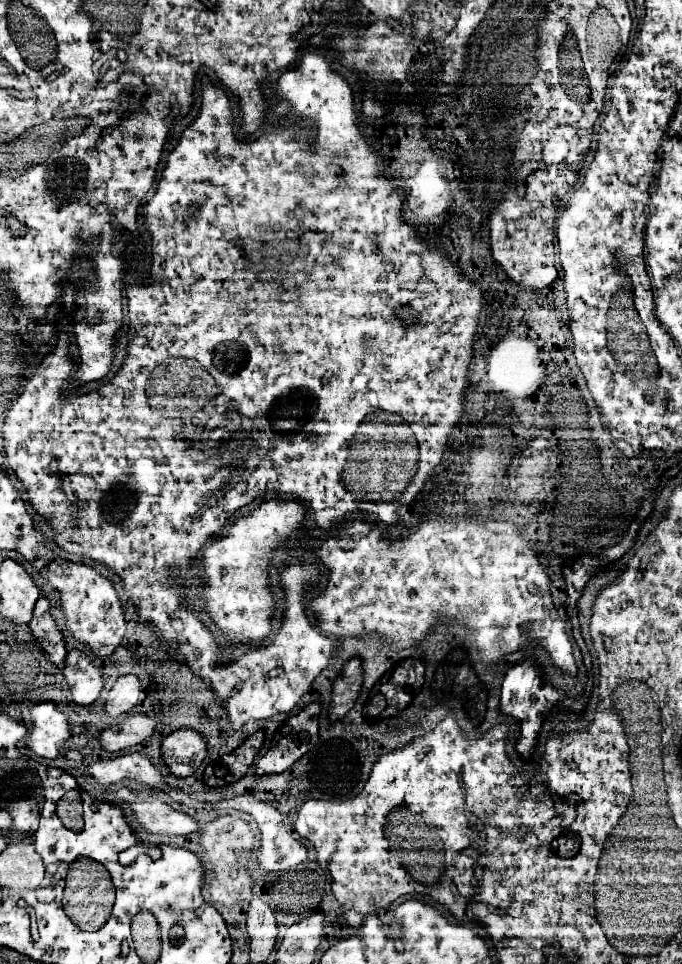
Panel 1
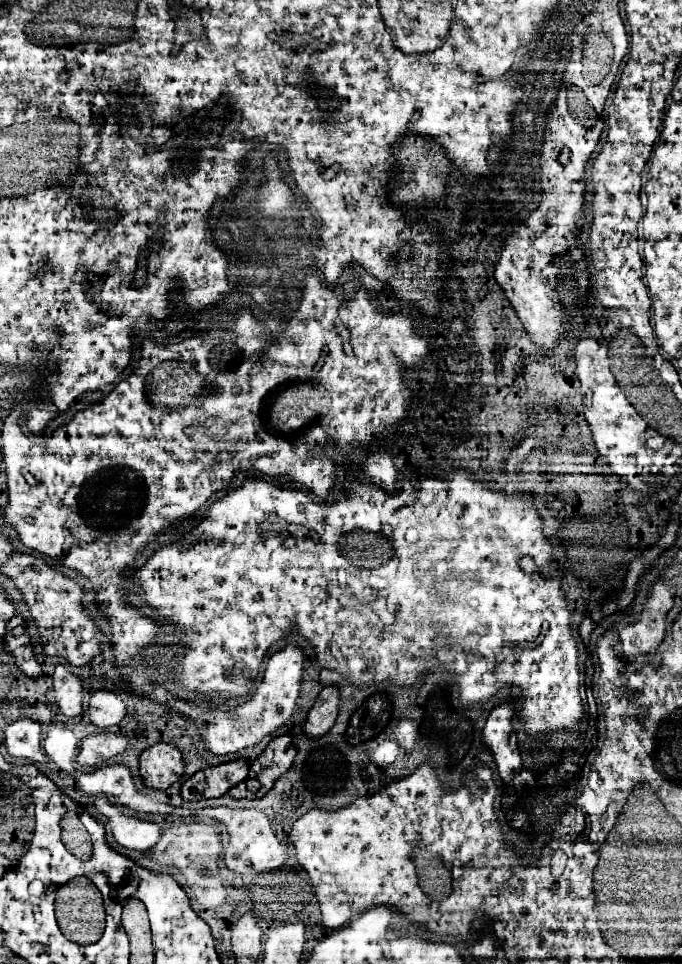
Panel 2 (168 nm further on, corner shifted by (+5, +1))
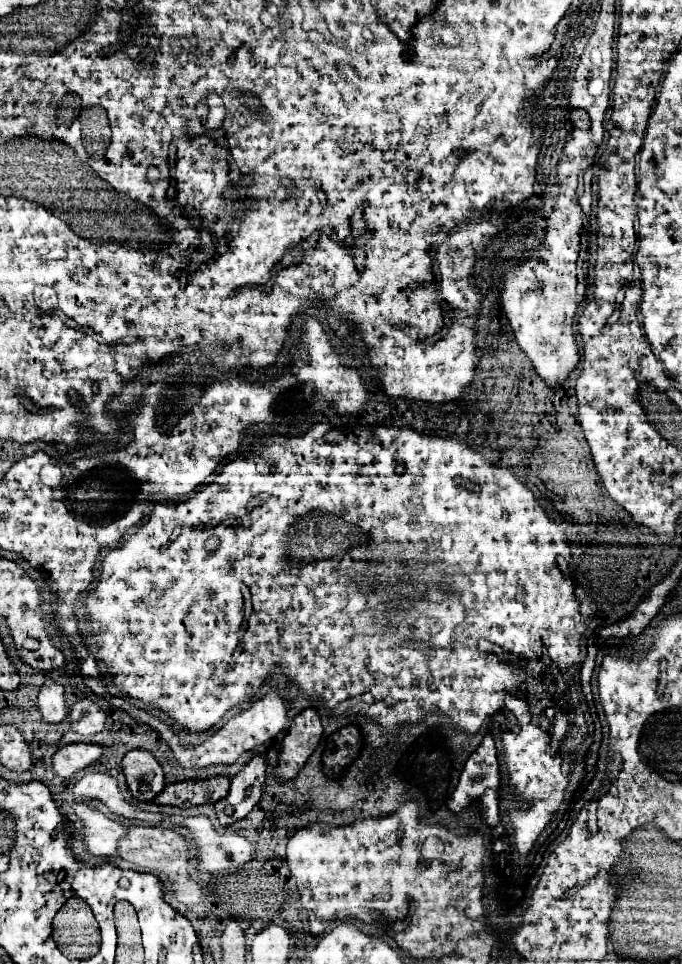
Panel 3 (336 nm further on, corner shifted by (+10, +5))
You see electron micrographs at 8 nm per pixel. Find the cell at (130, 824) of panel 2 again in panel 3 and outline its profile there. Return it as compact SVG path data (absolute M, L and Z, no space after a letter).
M74 803L72 809L84 825L84 839L88 851L92 855L114 855L116 843L120 843L124 831L128 831L128 825L108 819L102 811L90 809L90 805L86 803Z

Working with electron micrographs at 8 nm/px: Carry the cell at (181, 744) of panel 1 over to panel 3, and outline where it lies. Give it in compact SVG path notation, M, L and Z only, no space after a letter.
M132 749L122 759L126 783L134 799L150 801L164 789L164 769L146 749Z

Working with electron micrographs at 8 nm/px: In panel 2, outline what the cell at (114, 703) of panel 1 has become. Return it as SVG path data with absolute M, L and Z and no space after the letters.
M95 691L89 699L87 711L89 711L91 723L101 729L117 727L127 713L123 699L111 691Z

